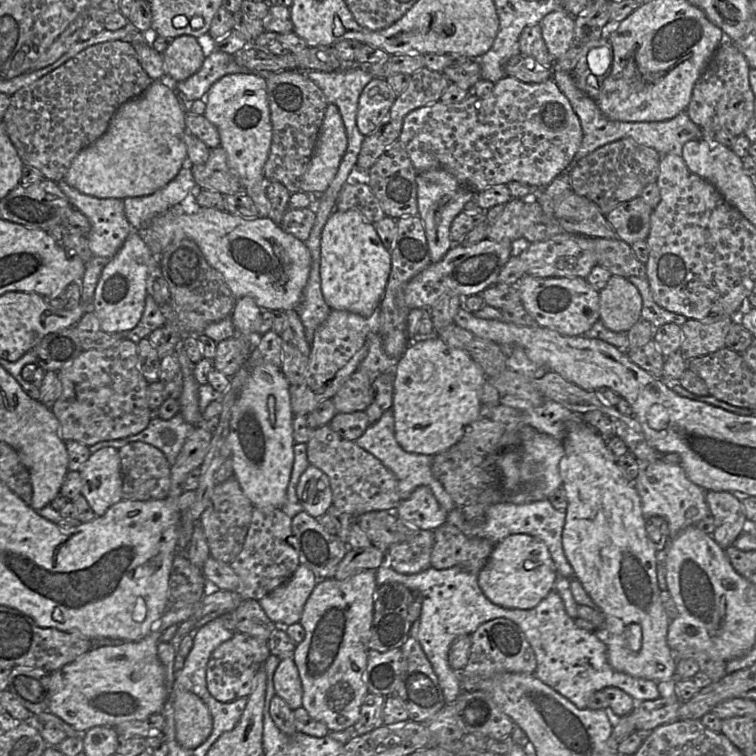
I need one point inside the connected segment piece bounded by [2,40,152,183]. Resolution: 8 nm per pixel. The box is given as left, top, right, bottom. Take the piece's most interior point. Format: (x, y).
(50, 121)

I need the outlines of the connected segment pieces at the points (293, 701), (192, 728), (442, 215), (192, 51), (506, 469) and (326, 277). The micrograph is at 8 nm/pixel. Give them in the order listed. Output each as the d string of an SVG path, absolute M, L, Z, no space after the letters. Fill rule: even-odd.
M293 655L281 659L273 683L276 695L284 699L292 710L302 706L302 684Z
M172 690L175 733L179 745L186 749L200 746L212 732L213 719L207 705L187 690Z
M443 169L424 171L416 175L418 216L421 218L427 239L431 263L440 261L454 245L449 237L454 218L463 211L464 205L475 200L476 193L461 185Z
M178 36L162 53L165 77L171 83L184 81L195 74L205 59L201 46L192 36Z
M522 424L519 451L505 452L496 462L500 487L504 490L504 499L501 502L523 504L547 499L561 487L559 464L564 454L563 441L528 424Z
M334 210L327 219L321 234L320 280L326 304L332 310L346 310L369 317L379 308L391 271L391 251L382 244L374 225L355 210Z

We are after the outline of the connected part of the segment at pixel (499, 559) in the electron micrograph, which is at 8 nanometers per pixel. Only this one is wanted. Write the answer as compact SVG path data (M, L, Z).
M513 534L494 546L478 574L478 584L493 604L507 609L529 610L554 590L557 577L554 562L542 541L527 534Z

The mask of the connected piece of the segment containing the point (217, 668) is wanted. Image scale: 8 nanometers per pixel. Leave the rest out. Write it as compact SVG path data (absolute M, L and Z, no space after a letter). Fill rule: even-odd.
M234 632L231 639L220 644L211 654L206 668L206 684L209 693L223 703L247 698L252 692L253 679L270 656L267 640Z

